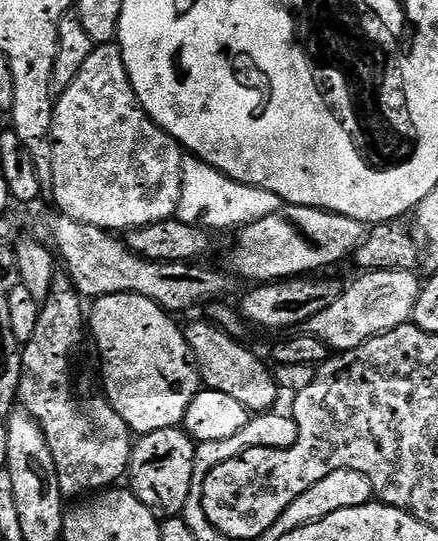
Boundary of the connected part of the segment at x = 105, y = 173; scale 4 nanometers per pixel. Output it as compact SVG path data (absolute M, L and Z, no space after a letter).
M116 42L96 45L91 58L87 58L87 62L83 62L83 70L79 70L75 82L71 82L71 86L67 86L67 90L56 97L53 106L53 129L49 136L53 140L53 165L55 166L51 200L52 203L57 203L58 209L56 211L60 215L71 218L75 222L83 222L87 226L106 229L114 234L120 233L120 228L122 230L142 228L148 224L176 217L181 183L183 182L183 149L175 137L167 135L143 110L143 106L131 86L131 78L127 74L127 66L123 62L121 48Z

